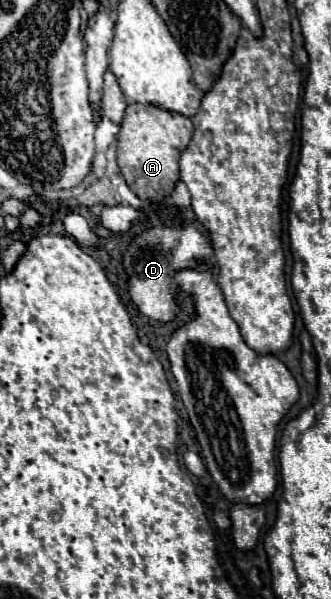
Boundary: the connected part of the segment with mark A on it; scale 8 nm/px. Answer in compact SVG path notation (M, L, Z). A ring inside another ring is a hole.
M130 104L126 108L126 116L120 124L120 136L118 136L118 166L130 190L144 204L150 204L154 200L172 194L180 178L178 172L180 152L188 146L188 140L192 138L192 128L194 126L190 118L160 110L156 106Z

